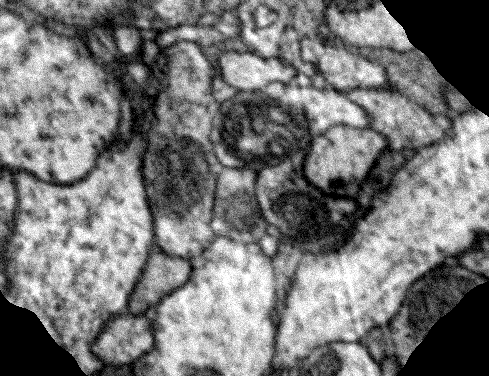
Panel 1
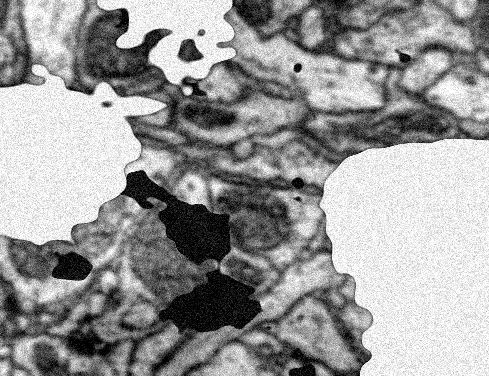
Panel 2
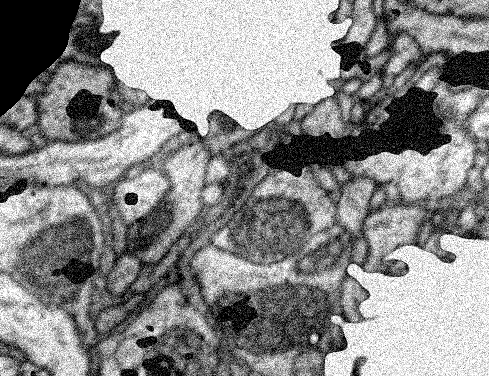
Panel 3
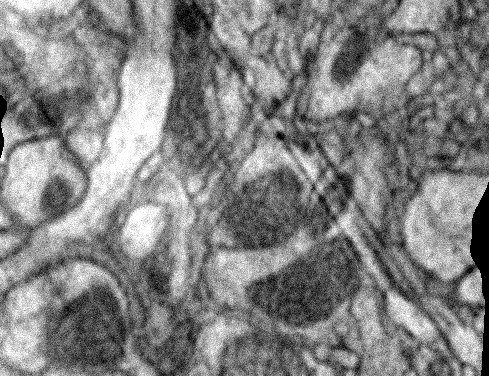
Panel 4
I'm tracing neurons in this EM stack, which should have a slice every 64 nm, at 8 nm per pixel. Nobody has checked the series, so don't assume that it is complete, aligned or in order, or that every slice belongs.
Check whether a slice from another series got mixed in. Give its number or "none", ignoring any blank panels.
1

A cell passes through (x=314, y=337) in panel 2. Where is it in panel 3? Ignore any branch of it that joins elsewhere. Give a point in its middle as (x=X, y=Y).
(x=393, y=231)

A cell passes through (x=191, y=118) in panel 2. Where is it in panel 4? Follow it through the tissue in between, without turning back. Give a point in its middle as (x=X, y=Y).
(x=166, y=275)

